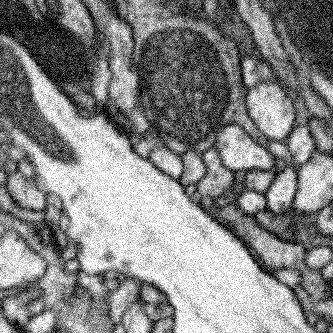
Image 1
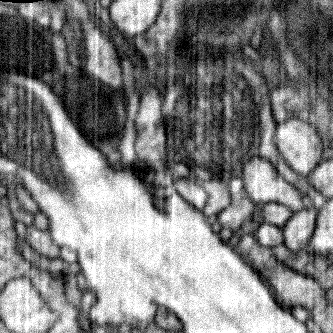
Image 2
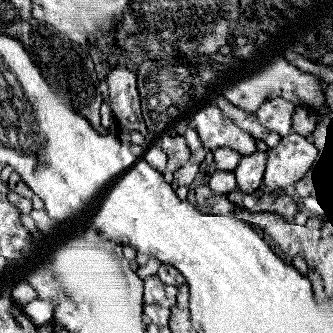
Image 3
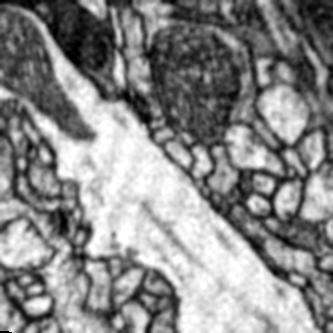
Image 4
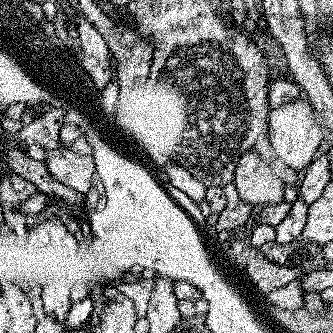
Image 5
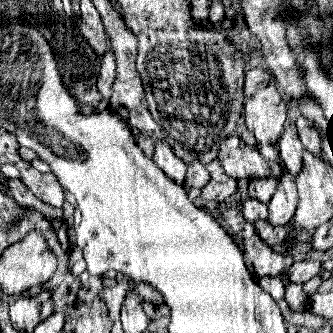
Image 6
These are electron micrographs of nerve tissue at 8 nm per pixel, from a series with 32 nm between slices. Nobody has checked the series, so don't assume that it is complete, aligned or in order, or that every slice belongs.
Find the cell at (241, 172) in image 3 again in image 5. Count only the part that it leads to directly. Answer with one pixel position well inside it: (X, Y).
(289, 229)

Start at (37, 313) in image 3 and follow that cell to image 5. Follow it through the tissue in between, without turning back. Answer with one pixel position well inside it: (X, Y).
(81, 314)

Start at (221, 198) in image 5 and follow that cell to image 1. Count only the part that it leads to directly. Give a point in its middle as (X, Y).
(195, 169)

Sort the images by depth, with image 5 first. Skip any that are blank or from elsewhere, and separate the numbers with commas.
5, 6, 1, 4, 2, 3

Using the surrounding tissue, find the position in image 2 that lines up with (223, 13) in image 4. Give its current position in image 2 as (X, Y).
(242, 44)

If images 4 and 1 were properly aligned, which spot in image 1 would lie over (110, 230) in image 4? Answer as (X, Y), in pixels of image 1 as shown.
(103, 244)

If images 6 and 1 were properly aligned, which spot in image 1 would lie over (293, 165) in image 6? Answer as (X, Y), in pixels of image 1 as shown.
(298, 159)

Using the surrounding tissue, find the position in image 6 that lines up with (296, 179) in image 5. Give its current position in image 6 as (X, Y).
(274, 151)

